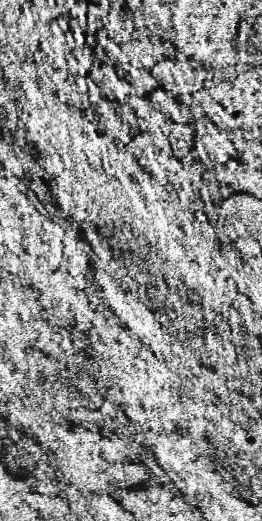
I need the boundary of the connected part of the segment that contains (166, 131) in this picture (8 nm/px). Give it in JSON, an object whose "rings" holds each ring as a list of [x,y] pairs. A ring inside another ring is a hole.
{"rings":[[[165,121],[165,125],[157,133],[169,143],[177,159],[185,157],[195,143],[195,131],[191,125],[179,125],[175,121]]]}

